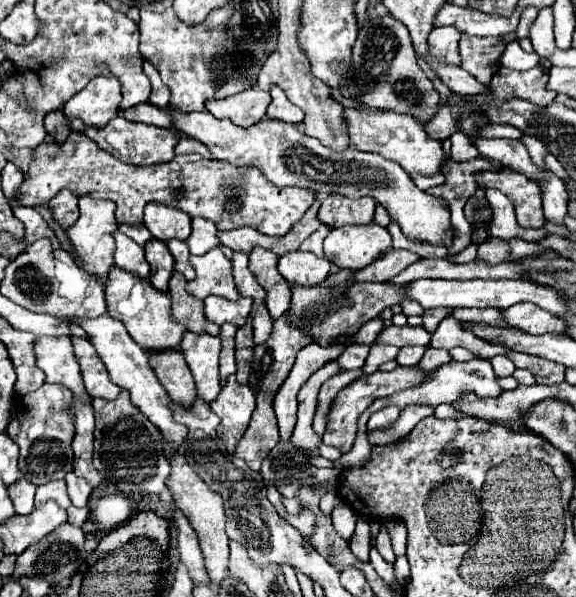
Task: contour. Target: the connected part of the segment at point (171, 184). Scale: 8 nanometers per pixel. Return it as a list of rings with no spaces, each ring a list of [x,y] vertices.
[[[70,134],[64,144],[56,144],[52,136],[46,136],[32,152],[30,174],[16,190],[16,200],[22,206],[44,204],[64,188],[78,198],[88,194],[96,200],[112,200],[116,204],[116,218],[126,224],[142,224],[144,206],[156,200],[180,208],[192,218],[204,216],[212,220],[218,230],[252,226],[266,236],[284,236],[316,200],[314,190],[274,186],[254,166],[238,168],[222,160],[204,160],[200,154],[188,154],[176,156],[168,164],[140,168],[116,160],[84,134]]]

